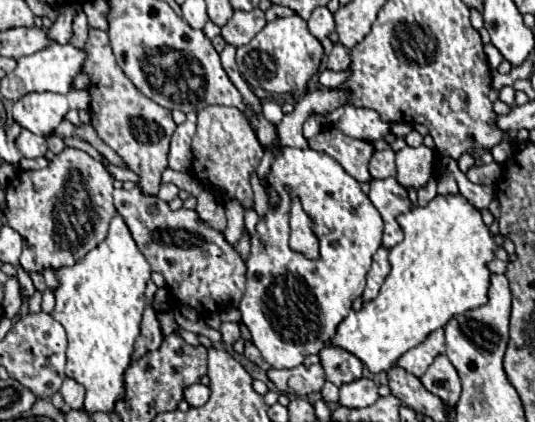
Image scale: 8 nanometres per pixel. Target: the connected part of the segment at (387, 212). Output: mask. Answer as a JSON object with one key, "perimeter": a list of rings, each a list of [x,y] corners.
{"perimeter":[[[374,179],[370,181],[370,193],[368,193],[372,205],[378,209],[382,221],[384,221],[384,239],[382,245],[386,249],[392,249],[396,243],[404,239],[402,229],[396,223],[396,217],[400,213],[410,211],[410,199],[408,191],[394,179]]]}

